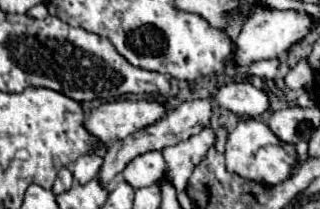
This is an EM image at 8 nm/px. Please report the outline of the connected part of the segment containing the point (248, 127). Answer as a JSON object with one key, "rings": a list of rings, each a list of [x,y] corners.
{"rings":[[[244,119],[236,125],[236,129],[228,135],[226,143],[226,169],[258,183],[278,185],[292,177],[296,163],[296,147],[280,141],[272,129],[260,119]]]}

